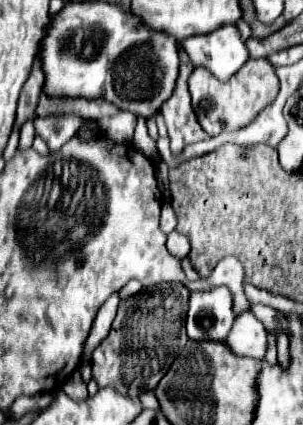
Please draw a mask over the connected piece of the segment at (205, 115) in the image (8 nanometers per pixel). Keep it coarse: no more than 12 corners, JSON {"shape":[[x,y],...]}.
{"shape":[[268,59],[228,81],[198,67],[192,107],[208,135],[242,129],[276,99]]}

